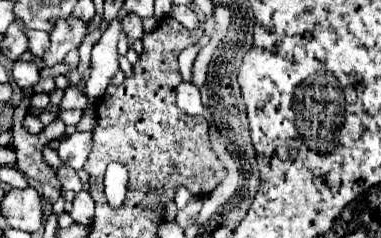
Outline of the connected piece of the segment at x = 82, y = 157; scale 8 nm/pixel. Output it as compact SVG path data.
M75 132L67 136L57 150L59 158L75 170L83 168L89 152L91 152L91 132Z

